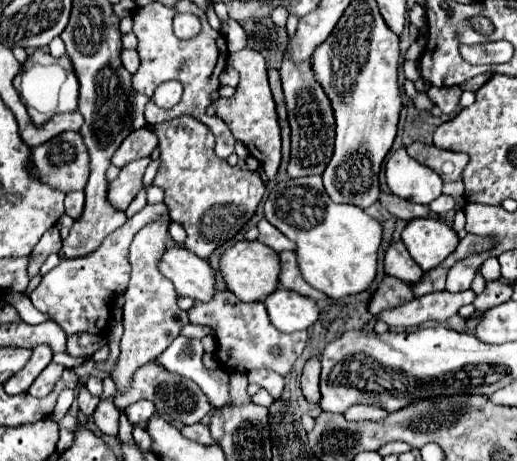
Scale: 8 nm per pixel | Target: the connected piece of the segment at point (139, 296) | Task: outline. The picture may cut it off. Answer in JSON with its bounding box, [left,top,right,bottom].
[113,217,189,393]

